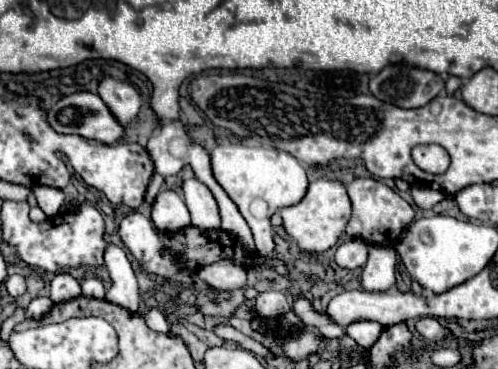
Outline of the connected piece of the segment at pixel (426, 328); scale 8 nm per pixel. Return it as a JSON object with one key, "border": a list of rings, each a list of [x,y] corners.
{"border":[[[420,318],[416,322],[416,330],[428,340],[444,340],[446,338],[446,328],[442,328],[436,318]]]}

